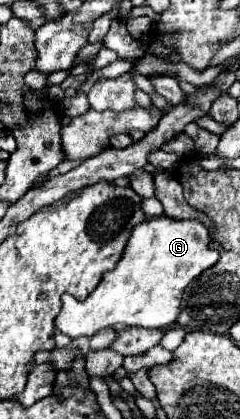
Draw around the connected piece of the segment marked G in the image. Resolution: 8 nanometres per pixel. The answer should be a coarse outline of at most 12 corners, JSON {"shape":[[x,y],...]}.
{"shape":[[150,217],[56,329],[164,329],[212,267],[202,223]]}

